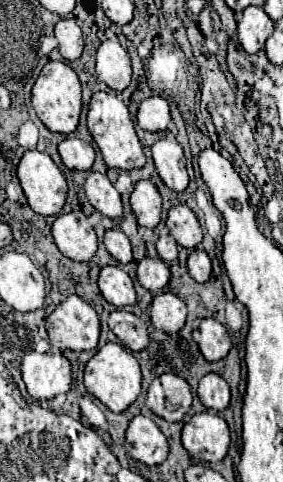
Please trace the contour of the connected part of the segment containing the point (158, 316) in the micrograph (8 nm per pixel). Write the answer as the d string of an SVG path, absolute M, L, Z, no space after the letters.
M170 291L160 293L150 305L150 321L164 333L178 333L186 323L186 303Z

